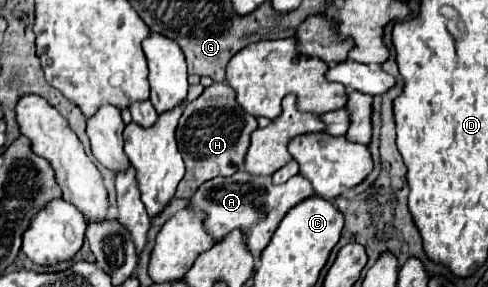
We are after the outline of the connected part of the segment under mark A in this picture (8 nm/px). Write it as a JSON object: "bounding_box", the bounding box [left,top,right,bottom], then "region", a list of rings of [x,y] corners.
{"bounding_box":[190,172,316,260],"region":[[[236,172],[234,176],[228,176],[228,178],[218,176],[216,180],[202,184],[202,188],[192,196],[190,206],[200,208],[208,214],[204,226],[214,236],[214,240],[222,240],[230,230],[240,228],[246,236],[246,242],[254,260],[258,260],[262,248],[266,248],[280,220],[286,216],[286,212],[314,194],[316,192],[312,184],[300,174],[288,180],[286,184],[276,186],[270,176],[252,176],[248,172]]]}

